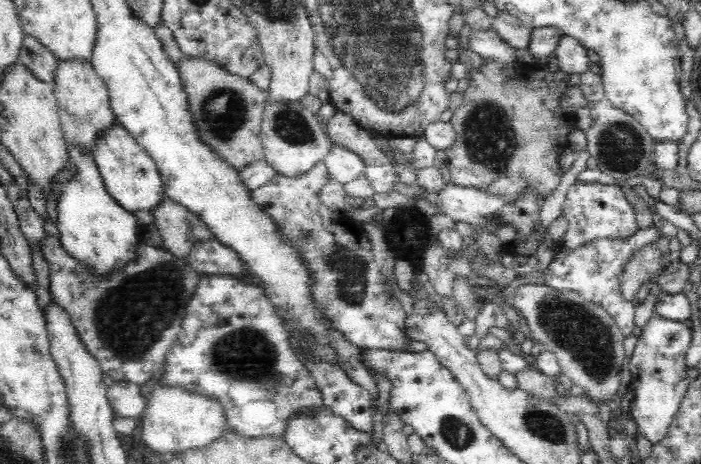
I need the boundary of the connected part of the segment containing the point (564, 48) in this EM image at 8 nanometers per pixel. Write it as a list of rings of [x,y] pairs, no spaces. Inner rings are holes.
[[[562,36],[556,44],[553,56],[558,63],[559,71],[573,74],[581,74],[588,70],[590,63],[586,49],[574,38]]]

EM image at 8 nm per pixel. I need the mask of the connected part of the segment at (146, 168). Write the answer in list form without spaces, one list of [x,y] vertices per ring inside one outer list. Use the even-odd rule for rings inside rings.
[[[116,119],[112,120],[91,143],[94,156],[108,192],[130,213],[148,210],[163,197],[160,173],[150,156],[137,144],[135,138]]]

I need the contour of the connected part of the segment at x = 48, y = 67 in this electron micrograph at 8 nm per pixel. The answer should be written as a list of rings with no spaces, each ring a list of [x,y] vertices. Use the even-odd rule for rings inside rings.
[[[25,36],[18,60],[22,64],[30,66],[30,71],[38,76],[38,79],[42,79],[46,83],[53,83],[58,57],[42,45],[38,39]]]

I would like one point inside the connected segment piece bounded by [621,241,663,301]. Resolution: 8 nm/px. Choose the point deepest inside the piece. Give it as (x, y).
(646, 262)

